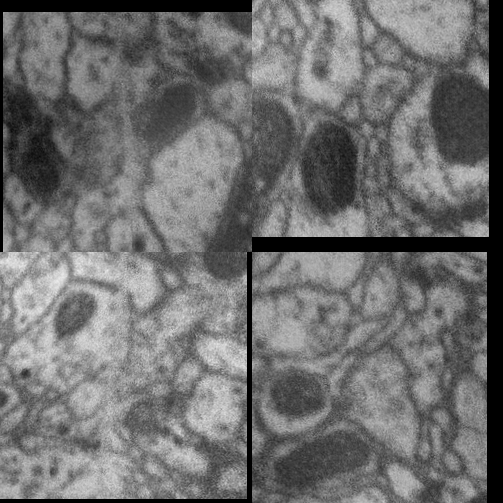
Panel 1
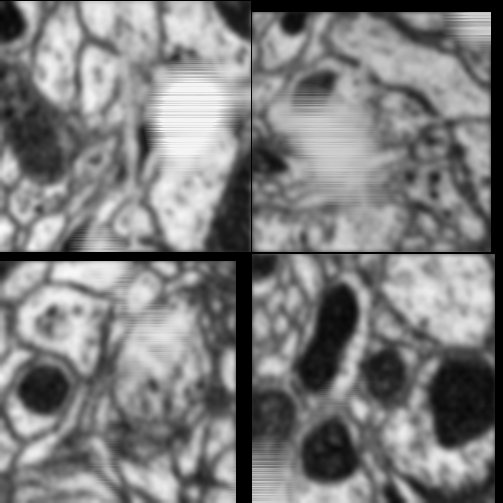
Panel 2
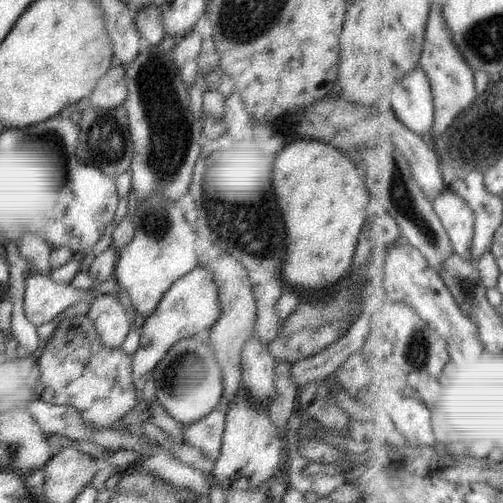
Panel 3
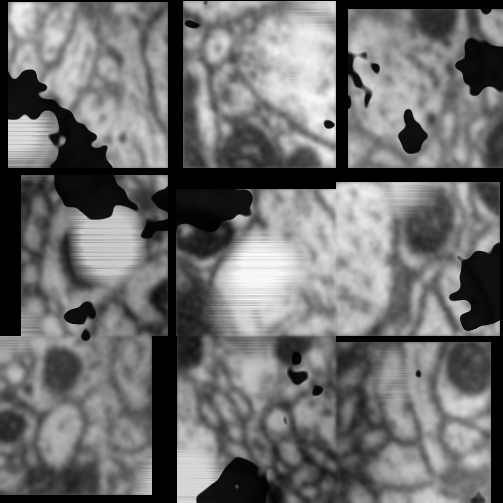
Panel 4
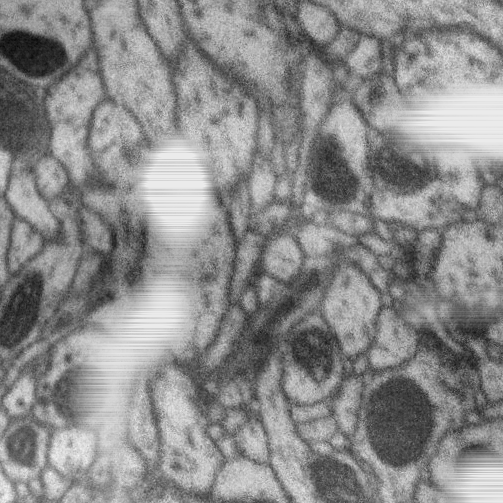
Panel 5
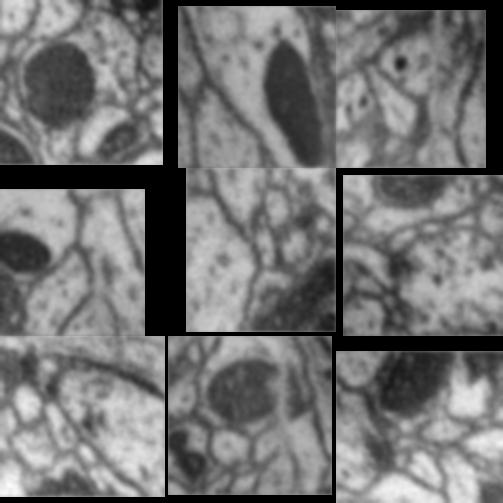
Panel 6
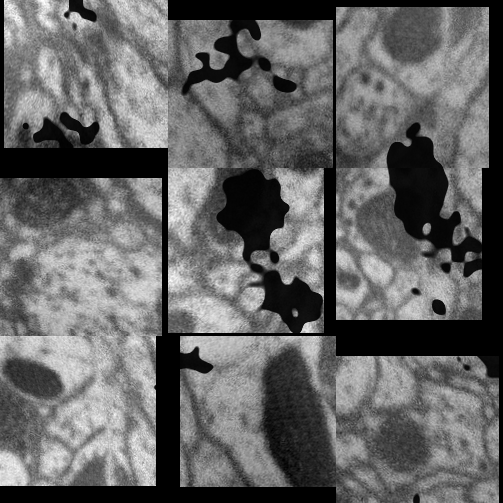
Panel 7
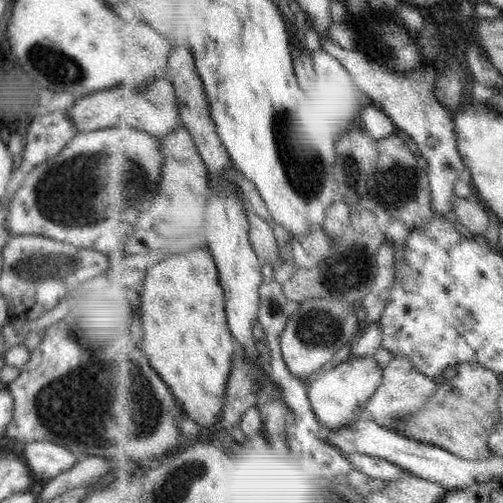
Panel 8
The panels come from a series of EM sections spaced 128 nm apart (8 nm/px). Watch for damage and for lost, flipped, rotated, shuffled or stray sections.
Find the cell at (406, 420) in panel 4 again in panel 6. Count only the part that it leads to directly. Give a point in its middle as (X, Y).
(423, 465)

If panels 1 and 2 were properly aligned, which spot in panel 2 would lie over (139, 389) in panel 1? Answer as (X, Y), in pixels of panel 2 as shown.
(399, 145)

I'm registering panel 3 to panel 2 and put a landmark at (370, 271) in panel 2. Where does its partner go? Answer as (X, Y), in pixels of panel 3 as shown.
(124, 33)

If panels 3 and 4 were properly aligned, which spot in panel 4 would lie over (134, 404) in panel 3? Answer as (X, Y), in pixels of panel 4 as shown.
(49, 240)

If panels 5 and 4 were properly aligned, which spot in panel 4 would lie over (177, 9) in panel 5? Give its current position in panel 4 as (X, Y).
(357, 17)

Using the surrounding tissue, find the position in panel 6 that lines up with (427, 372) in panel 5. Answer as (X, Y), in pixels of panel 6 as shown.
(87, 33)

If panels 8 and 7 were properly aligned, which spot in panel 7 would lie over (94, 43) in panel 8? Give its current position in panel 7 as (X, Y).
(68, 361)

